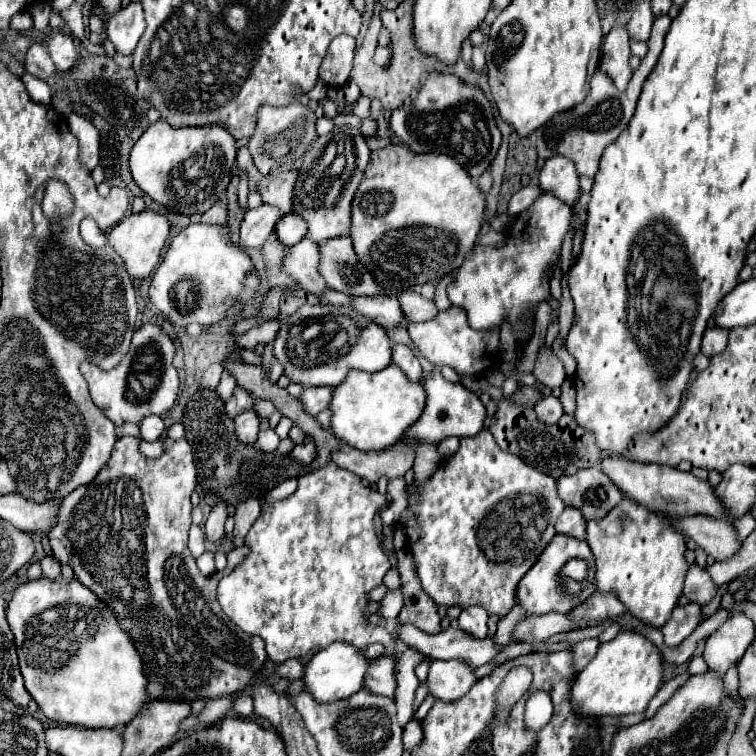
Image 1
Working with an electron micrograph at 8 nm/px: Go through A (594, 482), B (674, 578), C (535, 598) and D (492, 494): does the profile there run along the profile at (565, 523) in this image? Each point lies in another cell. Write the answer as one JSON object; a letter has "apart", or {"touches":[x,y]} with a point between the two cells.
{"A":{"touches":[579,510]},"B":{"touches":[585,529]},"C":{"touches":[571,536]},"D":{"touches":[557,519]}}

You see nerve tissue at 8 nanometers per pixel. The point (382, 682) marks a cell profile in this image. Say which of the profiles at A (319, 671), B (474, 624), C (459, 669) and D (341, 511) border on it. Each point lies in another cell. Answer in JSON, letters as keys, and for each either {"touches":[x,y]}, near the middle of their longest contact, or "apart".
{"A":{"touches":[365,673]},"B":"apart","C":"apart","D":{"touches":[390,656]}}

